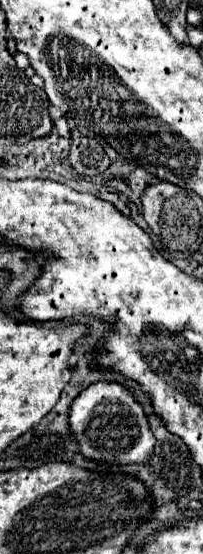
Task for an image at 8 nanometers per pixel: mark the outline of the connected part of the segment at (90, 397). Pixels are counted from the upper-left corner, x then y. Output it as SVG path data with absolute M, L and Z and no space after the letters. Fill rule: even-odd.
M97 381L89 385L81 395L71 403L69 409L69 427L75 437L83 457L99 463L147 463L153 455L155 435L149 429L149 421L143 413L143 407L133 399L133 395L117 385L107 381Z

